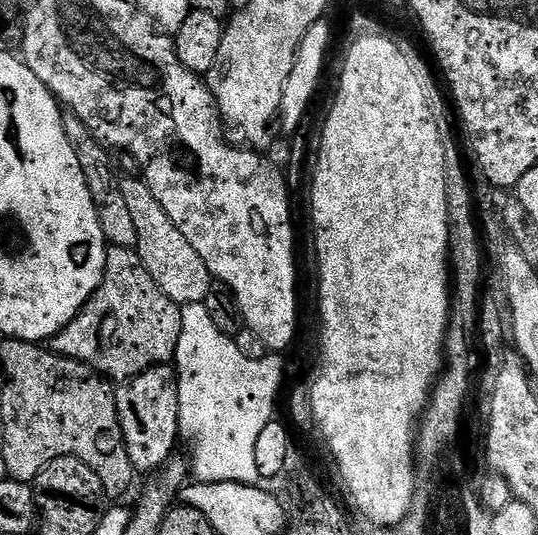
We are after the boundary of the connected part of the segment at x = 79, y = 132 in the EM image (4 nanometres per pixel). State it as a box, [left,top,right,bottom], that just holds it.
[64,111,136,249]

